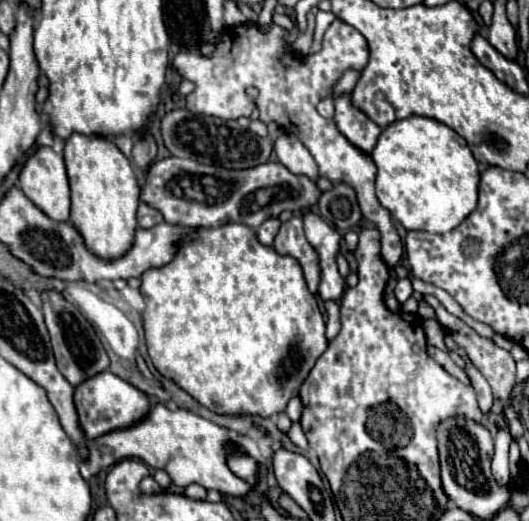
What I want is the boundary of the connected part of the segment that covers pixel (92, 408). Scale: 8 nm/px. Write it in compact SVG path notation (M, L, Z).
M105 370L81 382L75 388L75 408L85 438L97 438L99 434L107 434L107 430L115 430L115 426L127 426L127 422L135 422L135 418L143 418L143 414L147 414L151 404L141 390L121 380L119 376L111 374L109 370Z

